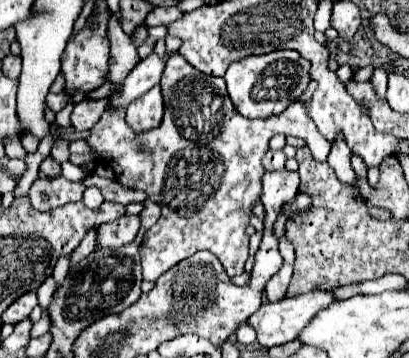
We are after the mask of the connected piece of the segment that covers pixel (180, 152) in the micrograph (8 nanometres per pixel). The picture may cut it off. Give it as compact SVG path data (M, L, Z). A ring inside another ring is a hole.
M179 52L167 58L167 66L161 78L161 88L165 98L165 116L157 128L135 134L125 122L125 108L105 106L105 112L101 114L99 122L91 128L91 134L87 136L89 148L95 152L97 158L103 158L115 170L115 178L123 186L147 192L149 198L161 206L161 218L145 234L139 248L143 278L155 282L163 272L167 272L169 268L173 268L175 264L193 256L199 250L213 252L231 278L243 274L245 272L243 266L249 252L249 236L245 234L245 228L249 224L253 202L261 198L261 176L265 172L261 158L267 152L269 140L275 134L302 138L311 150L313 158L318 162L327 160L331 144L321 135L313 120L307 116L307 110L299 102L293 102L289 108L285 108L285 112L277 116L269 116L269 120L261 120L261 118L249 120L241 116L233 108L227 96L225 80L197 72L181 58Z

